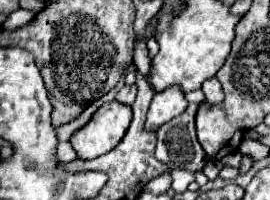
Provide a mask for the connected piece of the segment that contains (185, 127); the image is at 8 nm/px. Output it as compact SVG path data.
M188 105L188 109L182 115L174 117L158 129L156 159L168 165L168 169L200 171L208 161L204 149L196 139L196 109L198 105Z

